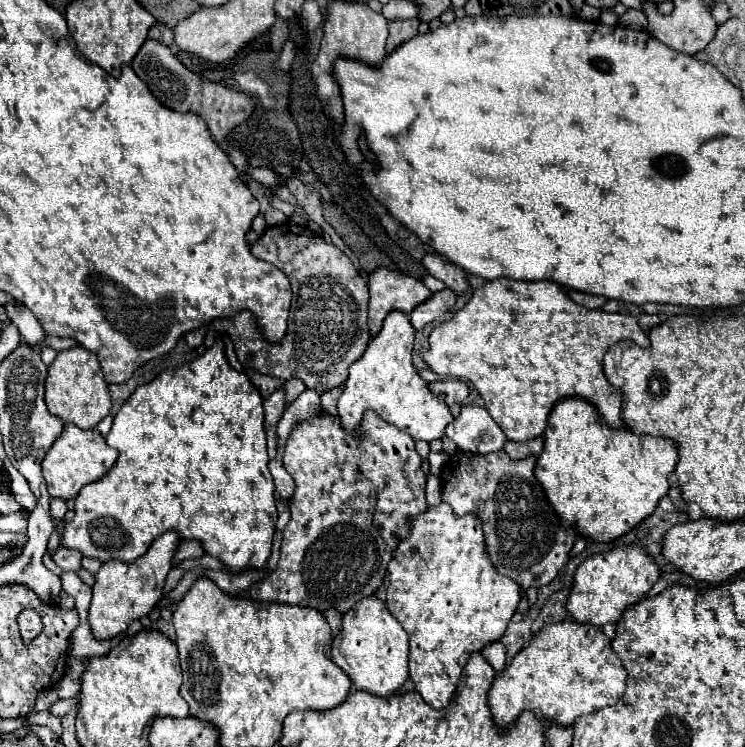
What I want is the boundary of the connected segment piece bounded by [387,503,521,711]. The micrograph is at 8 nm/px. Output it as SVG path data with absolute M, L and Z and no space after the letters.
M445 503L425 511L413 521L411 533L399 543L389 563L389 589L387 609L401 623L409 635L409 677L415 683L415 691L421 693L425 703L433 709L445 709L459 685L463 667L471 653L481 651L485 645L499 641L513 617L521 599L521 587L513 579L497 575L485 559L485 539L481 535L481 523L473 515L457 517Z

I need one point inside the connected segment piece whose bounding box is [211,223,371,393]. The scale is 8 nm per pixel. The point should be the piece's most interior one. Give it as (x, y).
(328, 331)

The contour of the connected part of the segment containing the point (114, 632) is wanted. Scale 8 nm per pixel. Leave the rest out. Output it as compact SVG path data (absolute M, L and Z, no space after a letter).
M171 531L171 533L163 533L161 537L157 537L147 549L147 553L141 555L131 565L115 561L115 559L101 565L99 573L95 575L93 599L91 599L91 609L89 609L89 625L91 625L91 633L95 639L103 641L103 639L113 639L125 633L127 627L135 619L145 617L155 607L155 603L163 595L165 577L171 571L171 559L177 547L179 547L179 537L177 533Z

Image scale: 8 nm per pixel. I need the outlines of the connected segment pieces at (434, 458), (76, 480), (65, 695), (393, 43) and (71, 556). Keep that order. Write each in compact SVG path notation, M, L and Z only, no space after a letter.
M441 451L441 453L429 453L429 467L431 467L431 473L435 477L441 475L441 467L445 463L445 457L447 457L445 451Z
M65 425L65 431L61 437L51 445L49 453L43 459L43 477L47 483L47 491L53 499L75 499L79 489L87 483L93 483L101 479L115 463L117 451L111 449L101 433L93 429L79 429L77 425Z
M61 679L61 683L55 687L59 699L71 699L81 691L79 679Z
M405 19L389 23L389 37L387 37L387 53L395 51L401 43L413 39L417 35L419 19Z
M59 547L57 553L53 555L53 561L63 569L63 571L79 571L81 569L81 559L83 555L75 549L65 549Z

